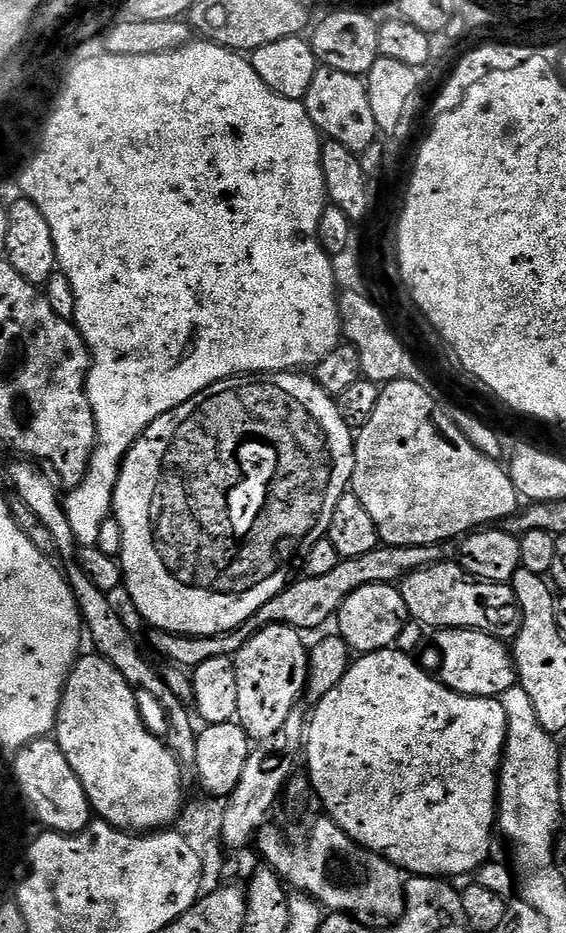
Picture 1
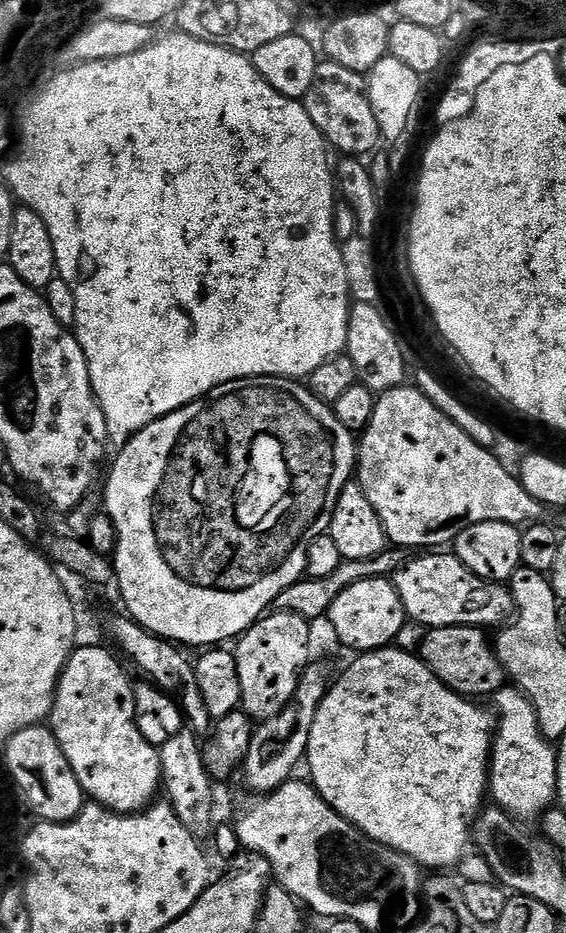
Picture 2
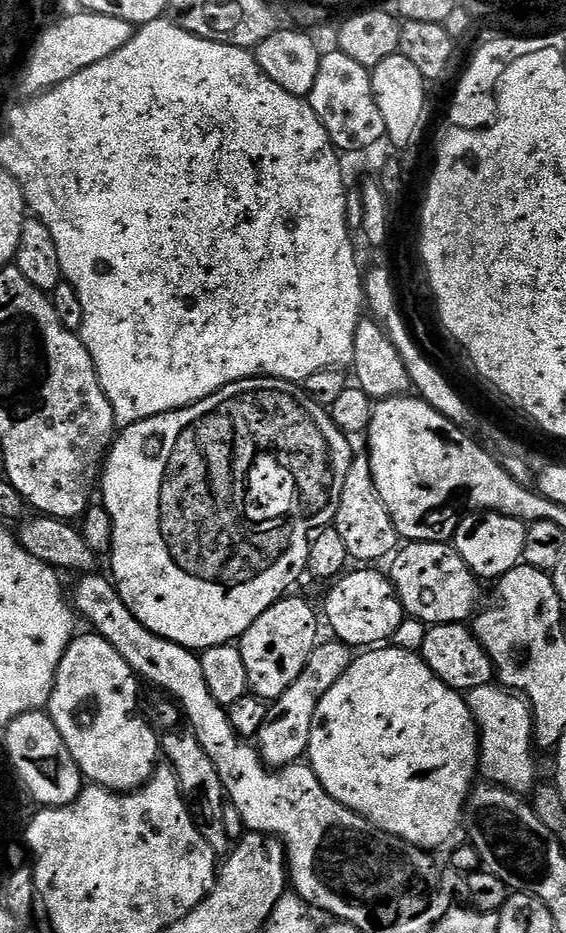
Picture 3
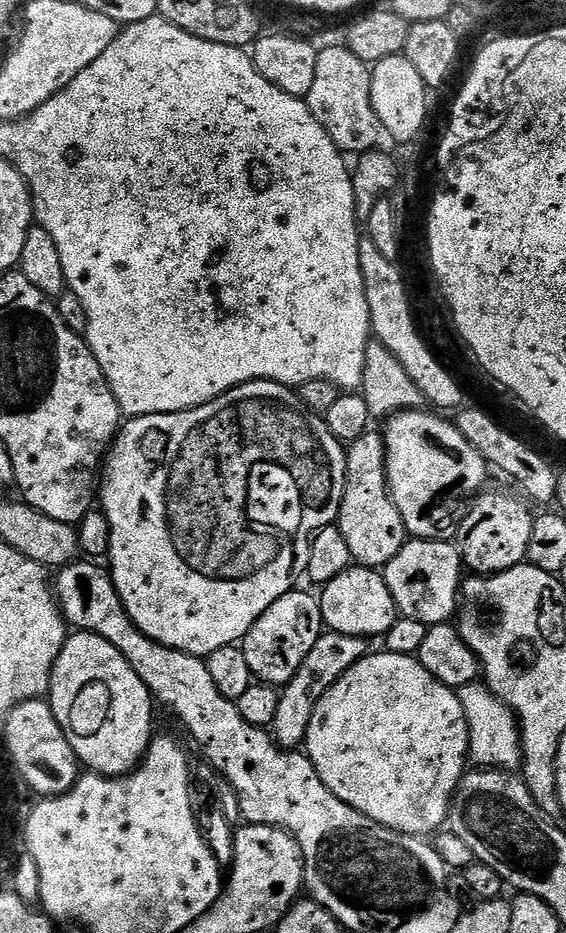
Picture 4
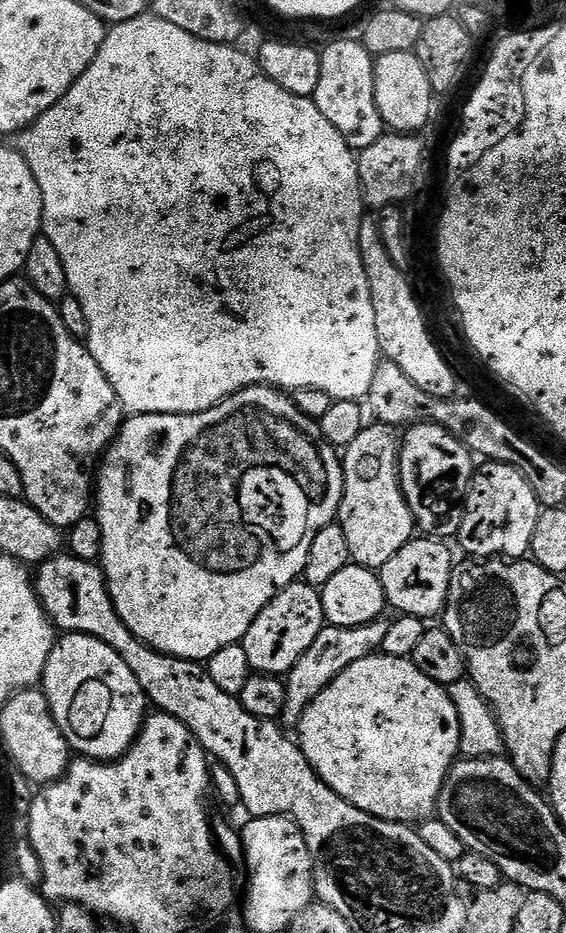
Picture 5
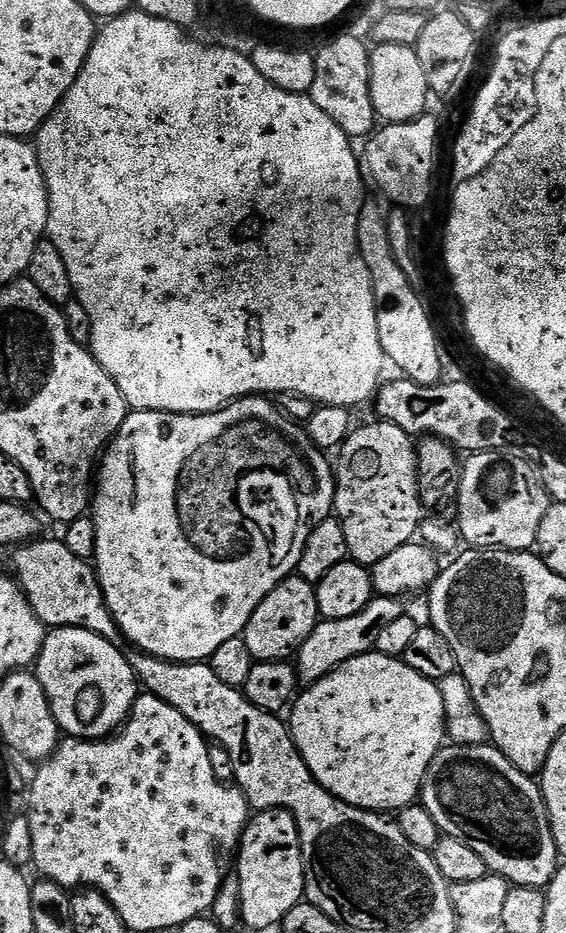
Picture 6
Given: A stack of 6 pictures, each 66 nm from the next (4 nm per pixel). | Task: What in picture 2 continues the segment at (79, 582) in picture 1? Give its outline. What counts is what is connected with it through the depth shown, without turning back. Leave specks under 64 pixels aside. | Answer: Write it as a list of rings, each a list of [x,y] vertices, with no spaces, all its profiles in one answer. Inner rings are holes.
[[[185,726],[159,749],[164,772],[162,782],[165,793],[168,792],[169,803],[182,824],[195,835],[196,840],[206,842],[206,839],[211,839],[214,832],[212,794],[216,784],[208,772],[208,767],[205,766],[203,747],[198,740],[197,733]]]

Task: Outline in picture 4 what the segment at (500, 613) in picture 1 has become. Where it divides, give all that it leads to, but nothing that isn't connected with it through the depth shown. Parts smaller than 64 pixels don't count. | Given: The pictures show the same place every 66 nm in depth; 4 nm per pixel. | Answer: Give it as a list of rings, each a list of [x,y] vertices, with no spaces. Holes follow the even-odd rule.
[[[409,539],[390,558],[390,562],[384,565],[382,575],[390,594],[396,603],[396,610],[400,616],[409,616],[415,620],[421,620],[429,626],[433,624],[449,623],[457,615],[458,605],[462,599],[462,561],[460,559],[460,549],[455,543],[446,540],[418,540]]]

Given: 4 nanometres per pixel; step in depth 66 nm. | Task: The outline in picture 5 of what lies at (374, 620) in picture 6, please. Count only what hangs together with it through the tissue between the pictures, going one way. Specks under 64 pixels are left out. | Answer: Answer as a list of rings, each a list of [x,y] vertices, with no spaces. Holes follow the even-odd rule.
[[[381,618],[366,626],[323,628],[318,638],[314,638],[310,650],[306,650],[306,654],[302,654],[302,658],[298,658],[296,665],[288,671],[283,723],[299,725],[302,714],[306,714],[306,706],[310,706],[310,702],[314,702],[314,698],[318,698],[318,694],[322,694],[322,690],[326,690],[326,686],[330,686],[330,682],[334,682],[334,678],[338,678],[338,674],[346,670],[346,666],[354,666],[354,662],[362,658],[377,655],[382,646],[382,638],[386,638],[388,626],[389,621]]]

